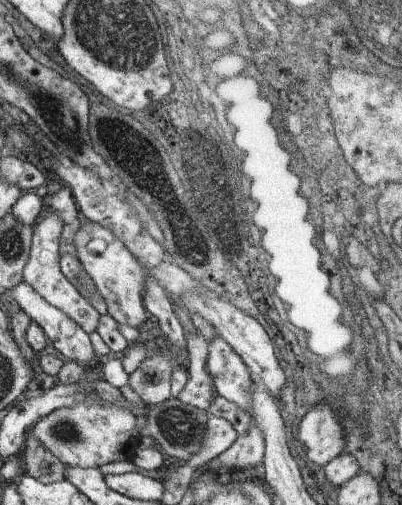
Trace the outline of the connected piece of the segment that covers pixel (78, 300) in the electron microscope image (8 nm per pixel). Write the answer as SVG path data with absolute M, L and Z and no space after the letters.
M48 213L36 227L31 237L29 260L23 271L24 283L28 283L42 299L46 299L52 307L60 309L77 323L88 335L96 332L99 311L74 287L62 273L60 267L60 235L62 235L62 219L58 213Z

